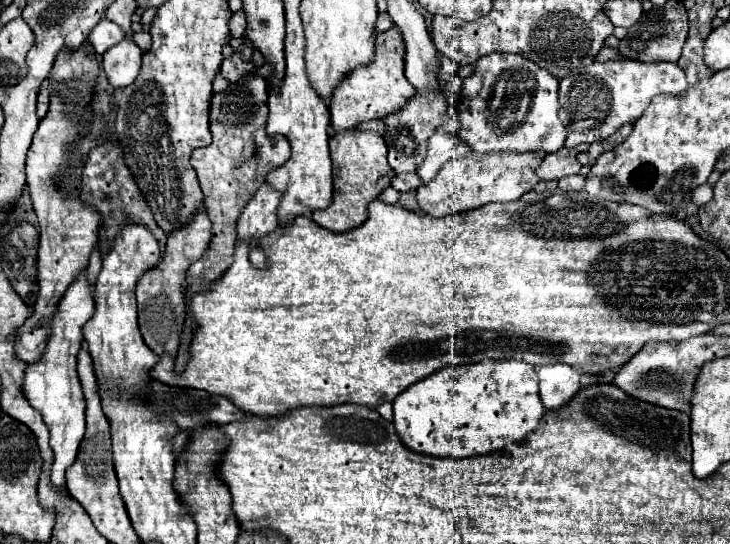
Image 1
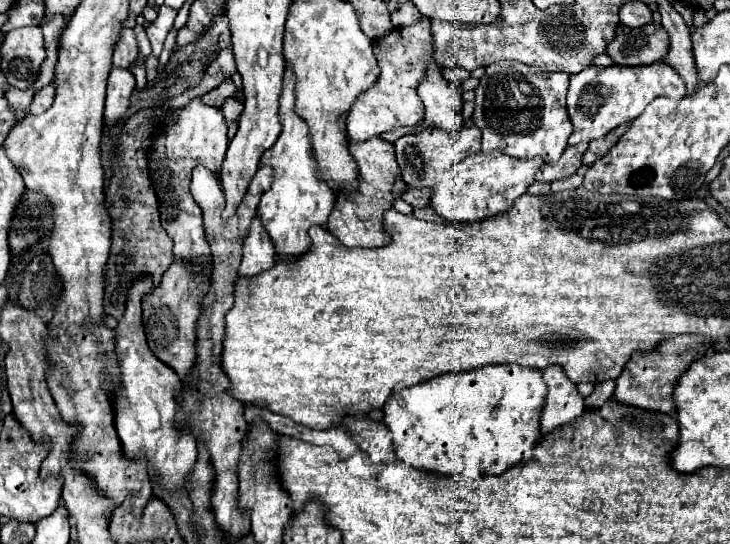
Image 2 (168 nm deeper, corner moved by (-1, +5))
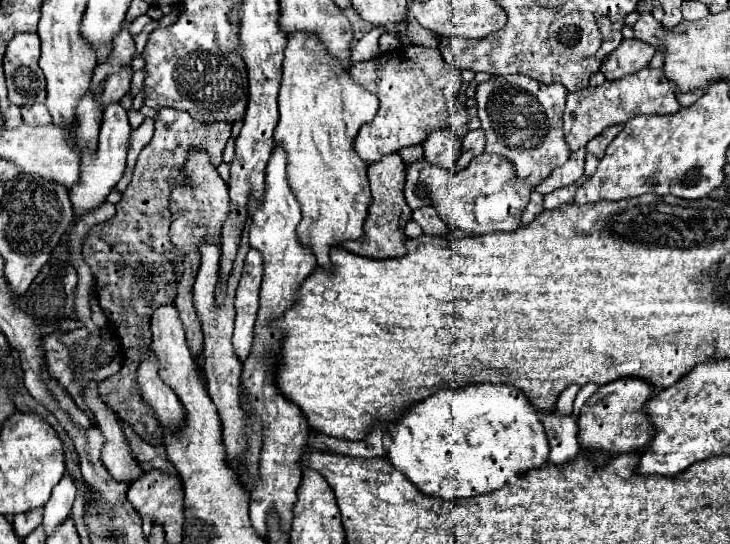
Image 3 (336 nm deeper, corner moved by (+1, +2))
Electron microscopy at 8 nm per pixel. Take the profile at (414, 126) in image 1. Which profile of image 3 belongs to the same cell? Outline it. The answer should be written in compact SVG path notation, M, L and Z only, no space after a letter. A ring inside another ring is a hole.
M483 153L475 157L467 169L451 173L433 167L423 159L407 165L405 199L409 207L415 211L425 205L433 205L447 225L473 235L515 231L529 203L529 193L529 185L525 185L525 181L517 181L513 163L501 155Z

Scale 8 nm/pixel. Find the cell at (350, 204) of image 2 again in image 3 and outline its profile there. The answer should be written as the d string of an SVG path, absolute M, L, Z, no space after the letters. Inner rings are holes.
M393 153L389 157L383 157L381 161L373 163L367 167L369 171L369 183L371 183L371 195L373 195L373 203L369 207L369 215L363 227L363 237L357 241L347 241L343 243L343 249L361 257L369 257L369 259L393 259L393 257L403 257L407 253L405 249L405 225L407 221L411 221L411 209L403 197L403 189L405 189L405 163L403 159Z

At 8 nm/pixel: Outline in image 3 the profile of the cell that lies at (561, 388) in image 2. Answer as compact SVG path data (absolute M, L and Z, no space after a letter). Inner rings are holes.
M555 411L549 413L549 417L541 417L541 423L545 427L549 445L551 445L551 455L549 455L549 463L561 467L569 461L573 461L581 449L579 441L577 441L577 423L575 419L569 417L561 417Z

